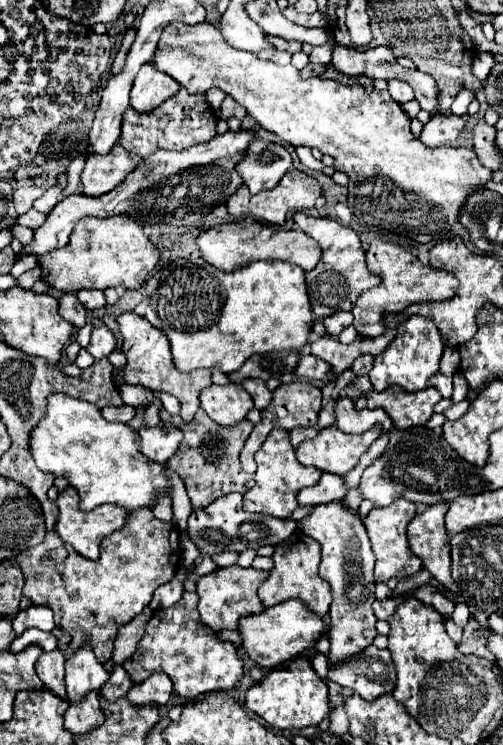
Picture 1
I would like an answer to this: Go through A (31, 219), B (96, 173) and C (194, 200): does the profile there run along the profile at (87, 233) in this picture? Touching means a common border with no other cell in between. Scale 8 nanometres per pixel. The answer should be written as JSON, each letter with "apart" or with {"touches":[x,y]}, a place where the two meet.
{"A":"apart","B":"apart","C":{"touches":[78,221]}}

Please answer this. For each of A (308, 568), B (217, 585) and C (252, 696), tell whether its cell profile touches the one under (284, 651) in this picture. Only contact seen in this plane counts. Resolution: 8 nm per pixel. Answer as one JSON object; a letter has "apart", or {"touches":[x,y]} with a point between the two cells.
{"A":{"touches":[302,602]},"B":{"touches":[248,615]},"C":{"touches":[286,662]}}

